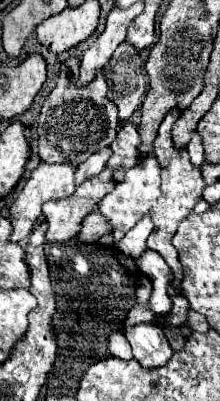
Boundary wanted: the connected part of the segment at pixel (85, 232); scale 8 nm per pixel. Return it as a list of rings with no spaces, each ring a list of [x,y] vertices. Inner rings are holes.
[[[93,211],[91,215],[87,215],[87,219],[83,221],[83,229],[79,233],[79,241],[83,243],[95,243],[99,241],[103,235],[111,233],[111,225],[109,221],[99,213],[99,211]]]

